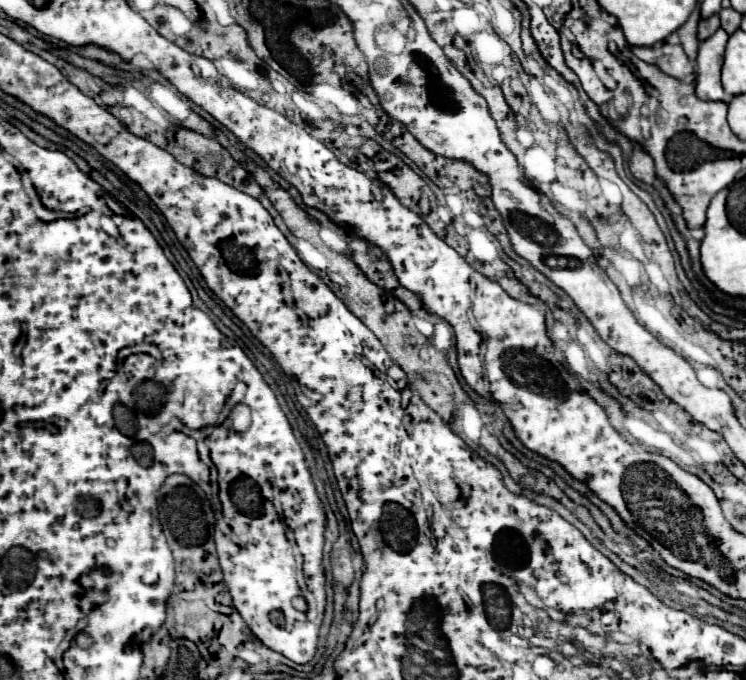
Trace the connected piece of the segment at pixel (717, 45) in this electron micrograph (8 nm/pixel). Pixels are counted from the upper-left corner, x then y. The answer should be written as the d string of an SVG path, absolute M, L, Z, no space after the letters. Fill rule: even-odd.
M720 28L714 36L704 40L696 58L696 96L700 100L714 102L730 102L730 96L722 90L720 84L720 68L724 62L724 48L728 42L728 34Z

